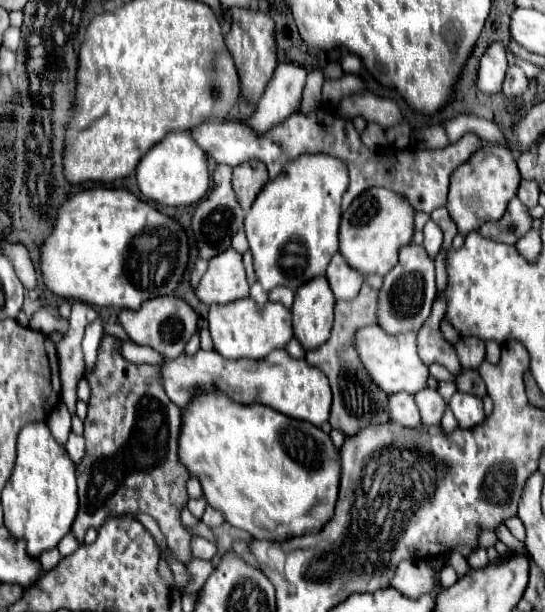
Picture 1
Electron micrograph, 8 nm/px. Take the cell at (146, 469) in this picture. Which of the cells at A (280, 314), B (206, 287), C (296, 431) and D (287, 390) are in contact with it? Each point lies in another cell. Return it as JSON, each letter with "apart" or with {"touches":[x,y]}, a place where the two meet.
{"A":"apart","B":"apart","C":{"touches":[178,445]},"D":{"touches":[166,392]}}

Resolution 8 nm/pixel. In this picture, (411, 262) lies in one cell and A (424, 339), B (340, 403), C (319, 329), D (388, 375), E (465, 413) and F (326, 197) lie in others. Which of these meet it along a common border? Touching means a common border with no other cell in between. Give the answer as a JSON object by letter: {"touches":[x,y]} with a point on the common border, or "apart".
{"A":{"touches":[429,314]},"B":{"touches":[376,307]},"C":"apart","D":{"touches":[395,333]},"E":"apart","F":"apart"}

